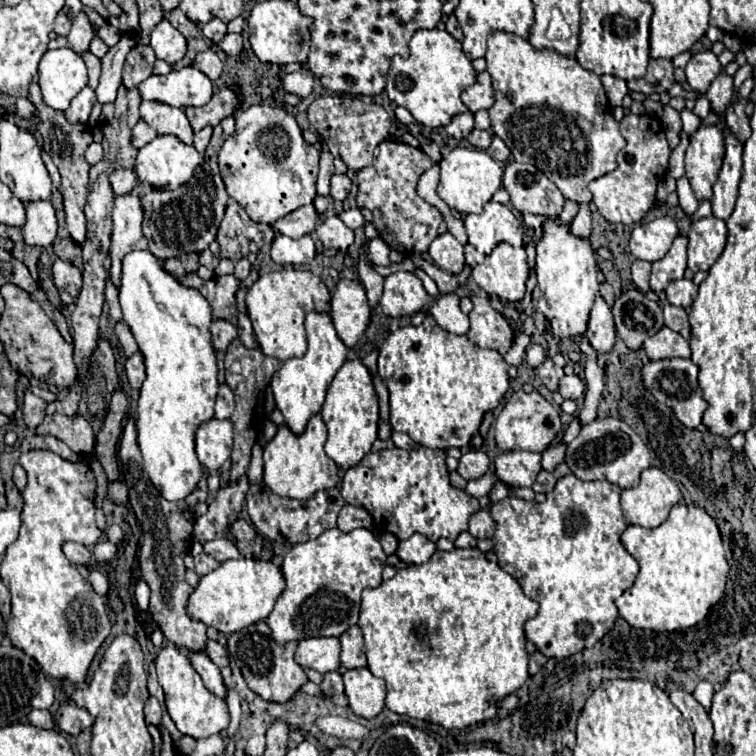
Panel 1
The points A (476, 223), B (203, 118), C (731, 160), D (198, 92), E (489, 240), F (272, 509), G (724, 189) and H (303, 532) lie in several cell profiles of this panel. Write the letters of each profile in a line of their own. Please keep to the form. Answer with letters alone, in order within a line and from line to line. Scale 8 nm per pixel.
A E
B
C G
D
F H

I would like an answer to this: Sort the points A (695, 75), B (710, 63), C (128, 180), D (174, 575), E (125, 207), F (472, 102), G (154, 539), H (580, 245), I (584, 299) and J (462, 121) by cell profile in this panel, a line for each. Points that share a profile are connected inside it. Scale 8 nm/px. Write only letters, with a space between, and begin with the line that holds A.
A B
C
D G
E
F
H I
J

